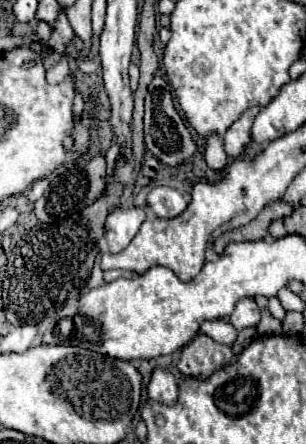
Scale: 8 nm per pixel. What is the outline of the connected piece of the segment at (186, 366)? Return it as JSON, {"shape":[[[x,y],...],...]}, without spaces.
{"shape":[[[197,335],[193,341],[189,341],[183,347],[183,353],[181,353],[177,367],[183,375],[201,377],[201,379],[209,377],[217,369],[213,363],[215,351],[221,351],[225,355],[225,361],[231,359],[231,347],[229,345],[219,345],[205,335]]]}

